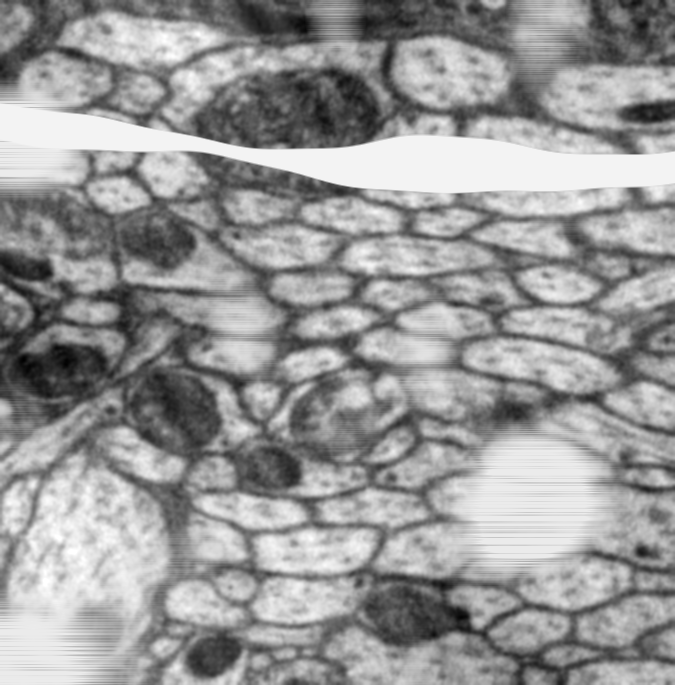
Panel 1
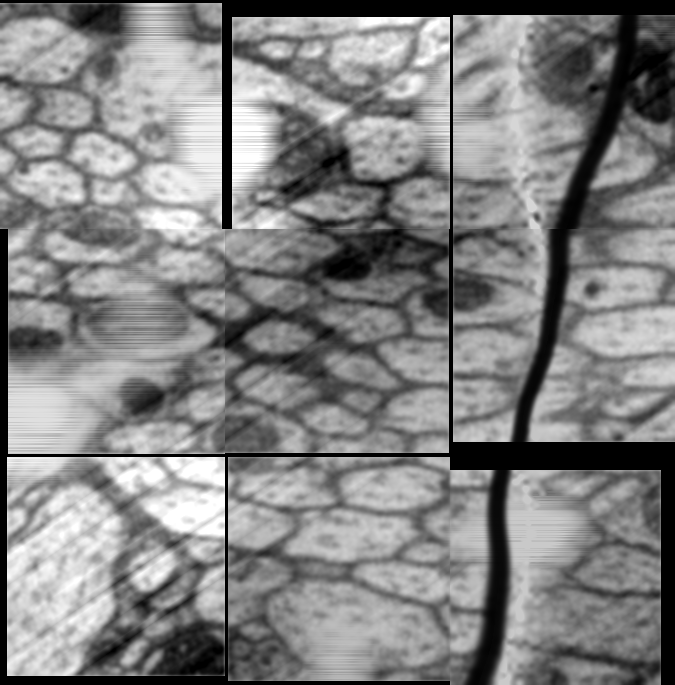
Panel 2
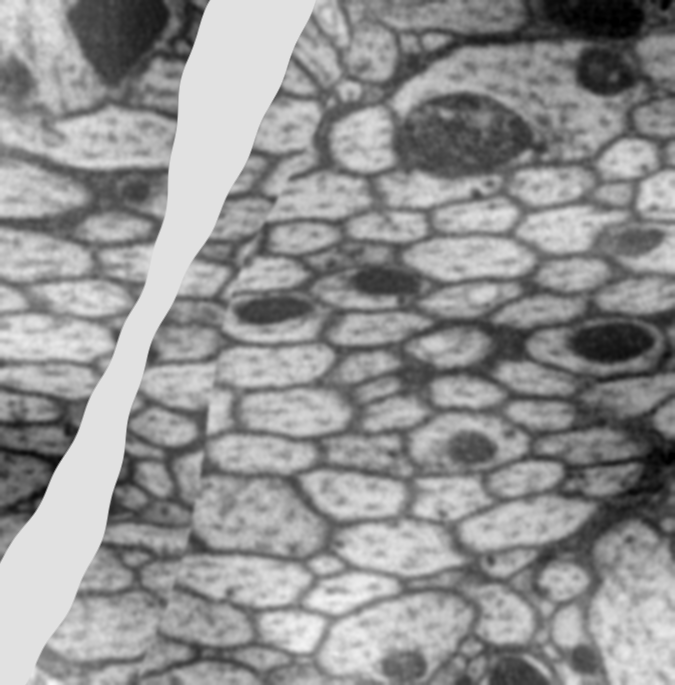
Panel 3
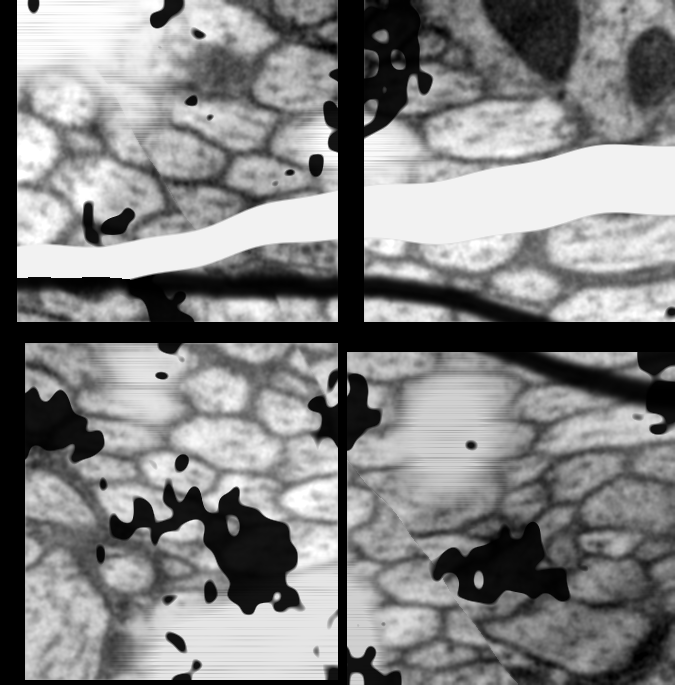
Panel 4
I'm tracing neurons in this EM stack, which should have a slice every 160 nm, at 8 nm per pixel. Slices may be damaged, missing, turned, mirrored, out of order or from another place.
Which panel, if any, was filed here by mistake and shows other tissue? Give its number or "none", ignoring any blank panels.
none

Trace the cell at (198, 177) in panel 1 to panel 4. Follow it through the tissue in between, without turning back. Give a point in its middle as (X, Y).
(56, 95)

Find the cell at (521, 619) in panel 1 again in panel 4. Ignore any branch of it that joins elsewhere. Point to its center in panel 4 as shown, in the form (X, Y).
(399, 627)

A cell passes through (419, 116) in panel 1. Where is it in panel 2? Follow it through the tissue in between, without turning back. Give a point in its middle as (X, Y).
(348, 200)

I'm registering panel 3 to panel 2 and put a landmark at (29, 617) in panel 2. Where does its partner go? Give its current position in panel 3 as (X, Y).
(655, 630)

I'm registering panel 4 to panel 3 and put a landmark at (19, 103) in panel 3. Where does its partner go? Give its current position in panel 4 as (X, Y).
(646, 86)

